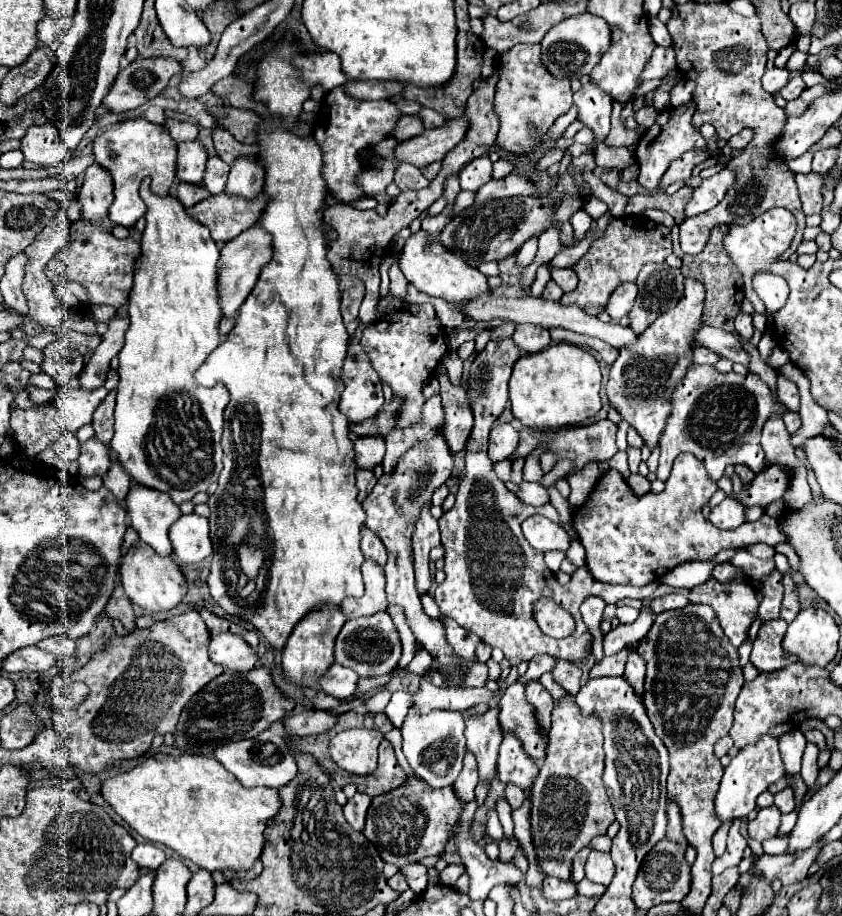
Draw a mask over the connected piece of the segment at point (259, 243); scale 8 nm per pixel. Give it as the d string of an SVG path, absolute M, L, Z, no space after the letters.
M256 225L238 235L236 239L228 241L220 249L220 301L222 301L222 311L226 317L234 317L238 307L244 303L244 299L250 295L252 287L256 285L256 279L260 275L260 269L272 259L272 235L264 231L264 227Z

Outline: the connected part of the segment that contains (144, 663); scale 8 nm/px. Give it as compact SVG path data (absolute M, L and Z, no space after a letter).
M188 611L184 615L158 621L148 629L138 629L122 637L110 637L104 651L94 653L82 669L70 673L70 681L82 681L88 685L88 697L78 705L56 705L56 697L52 697L50 719L56 733L66 739L70 763L84 773L98 775L114 767L118 761L142 757L150 749L150 743L156 735L174 733L178 715L182 707L190 701L190 697L224 671L210 661L208 643L210 633L198 611Z

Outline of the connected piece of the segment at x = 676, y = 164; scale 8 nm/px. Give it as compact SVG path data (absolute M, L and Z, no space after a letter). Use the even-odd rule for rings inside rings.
M688 151L688 153L684 153L682 157L678 157L678 159L674 159L672 163L670 163L670 167L666 169L666 173L664 173L664 177L660 179L660 189L666 189L668 185L672 185L674 181L684 181L684 179L688 179L690 175L692 175L692 169L696 167L696 165L700 165L704 159L708 159L708 155L704 155L704 151Z

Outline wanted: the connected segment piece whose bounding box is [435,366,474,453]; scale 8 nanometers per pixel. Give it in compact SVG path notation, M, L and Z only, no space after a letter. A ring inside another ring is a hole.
M444 366L435 374L440 381L440 397L446 411L446 425L444 425L444 439L452 453L464 449L468 435L472 431L472 409L468 399L468 387L454 387L450 383L447 370Z

